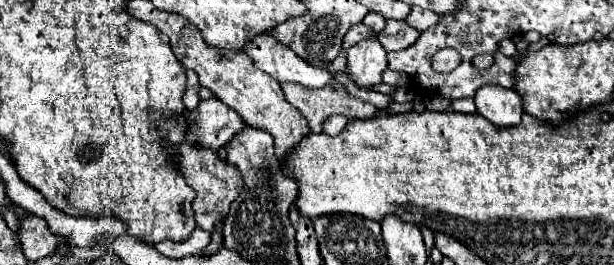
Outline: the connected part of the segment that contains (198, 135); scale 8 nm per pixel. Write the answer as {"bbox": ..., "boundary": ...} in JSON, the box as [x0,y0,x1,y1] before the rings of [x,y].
{"bbox":[187,98,245,150],"boundary":[[[219,98],[201,100],[199,106],[189,112],[189,118],[193,120],[189,124],[187,138],[213,150],[227,146],[233,136],[237,136],[237,132],[245,128],[241,116],[233,108],[223,104]]]}

